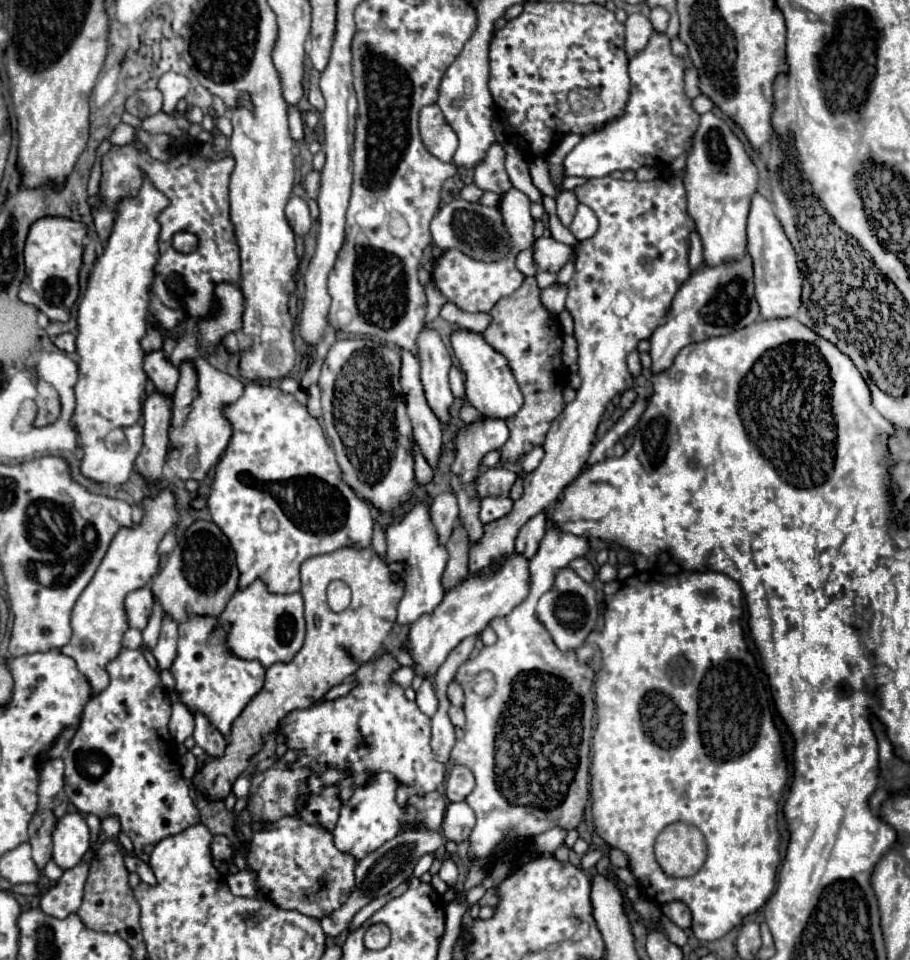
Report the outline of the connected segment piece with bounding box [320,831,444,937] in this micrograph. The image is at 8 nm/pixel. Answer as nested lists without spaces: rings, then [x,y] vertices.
[[[404,831],[404,833],[396,835],[392,841],[386,841],[380,849],[372,851],[370,855],[366,855],[362,861],[358,861],[356,869],[354,869],[356,883],[354,883],[346,903],[342,903],[336,911],[332,911],[330,915],[320,919],[320,925],[322,925],[324,933],[326,933],[326,937],[338,937],[342,931],[346,931],[346,927],[352,921],[352,917],[362,907],[366,907],[376,897],[384,897],[392,889],[396,889],[402,881],[406,881],[412,875],[418,859],[424,853],[434,853],[442,843],[444,843],[444,839],[442,839],[442,835],[438,831]]]

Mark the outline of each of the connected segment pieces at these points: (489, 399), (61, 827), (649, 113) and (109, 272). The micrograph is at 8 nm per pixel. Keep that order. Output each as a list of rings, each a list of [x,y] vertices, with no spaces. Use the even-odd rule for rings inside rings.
[[[456,329],[450,337],[450,343],[454,357],[458,359],[460,369],[466,377],[466,395],[470,405],[474,405],[482,415],[488,417],[512,417],[512,413],[516,413],[522,405],[522,393],[508,361],[496,349],[492,349],[492,345],[488,345],[488,341],[480,333],[474,333],[470,329]]]
[[[78,811],[60,817],[52,831],[52,843],[52,859],[58,867],[66,871],[78,865],[90,849],[90,829],[84,817]]]
[[[654,33],[642,53],[630,59],[630,97],[622,117],[616,117],[600,129],[588,133],[566,157],[566,177],[606,177],[612,171],[638,171],[644,165],[664,169],[680,153],[692,147],[692,135],[698,125],[698,113],[692,111],[690,99],[684,95],[684,61],[672,55],[670,39],[664,33]]]
[[[146,177],[134,197],[122,197],[118,201],[112,233],[102,253],[94,259],[86,293],[78,303],[76,353],[80,375],[74,387],[76,411],[72,421],[84,449],[82,473],[100,483],[126,483],[142,449],[142,403],[146,399],[148,375],[142,367],[144,349],[140,341],[146,335],[150,289],[158,261],[158,215],[168,205],[168,197]],[[112,431],[124,433],[126,445],[122,449],[110,449],[106,445]]]

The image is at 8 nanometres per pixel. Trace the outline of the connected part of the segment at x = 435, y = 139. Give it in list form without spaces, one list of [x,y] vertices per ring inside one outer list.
[[[436,103],[422,107],[420,111],[420,135],[426,149],[440,161],[450,161],[456,151],[456,135],[448,129],[444,115]]]

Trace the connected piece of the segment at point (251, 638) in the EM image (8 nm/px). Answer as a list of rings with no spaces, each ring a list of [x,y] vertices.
[[[262,579],[252,581],[248,587],[238,589],[224,611],[218,615],[218,625],[228,625],[226,647],[240,659],[256,659],[262,667],[272,663],[288,663],[304,643],[304,601],[300,593],[276,595],[270,593]]]

